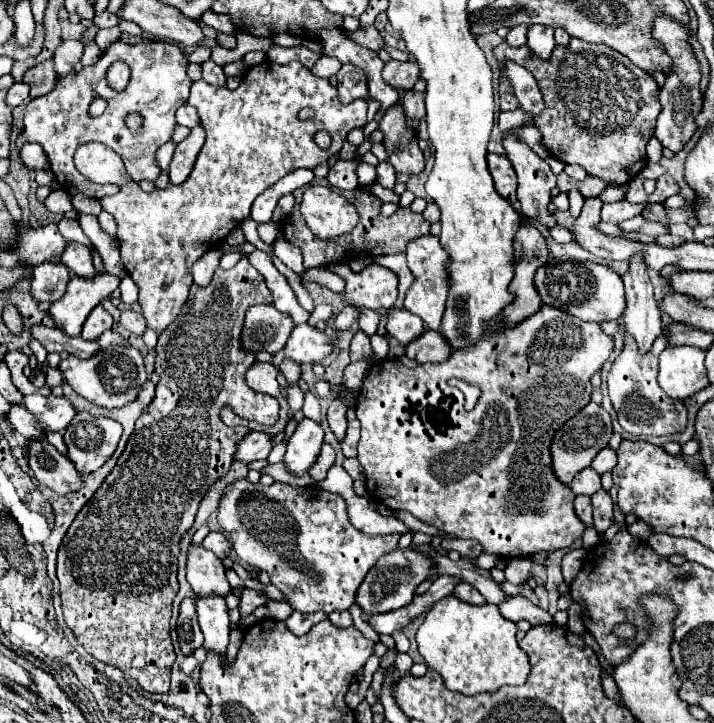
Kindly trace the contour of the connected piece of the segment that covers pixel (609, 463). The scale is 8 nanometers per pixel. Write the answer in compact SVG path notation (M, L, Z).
M610 448L600 450L600 454L596 454L596 458L592 460L592 468L594 468L598 474L606 474L606 472L610 472L614 466L616 466L616 452L610 450Z

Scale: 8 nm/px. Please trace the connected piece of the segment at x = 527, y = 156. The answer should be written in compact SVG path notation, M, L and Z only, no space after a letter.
M520 128L510 130L510 134L504 136L502 144L504 144L504 150L506 150L508 160L512 162L514 170L518 174L518 202L520 202L520 210L522 210L522 214L526 214L530 218L536 218L544 226L552 228L552 226L556 226L556 220L548 212L548 204L550 204L550 190L556 186L556 174L550 170L550 166L548 166L546 160L542 160L536 152L532 152L528 144L522 144L518 140L518 136L514 134L516 130L520 130Z

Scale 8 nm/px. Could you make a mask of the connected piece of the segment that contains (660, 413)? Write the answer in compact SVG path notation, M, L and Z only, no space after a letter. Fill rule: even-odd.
M624 334L624 350L614 362L610 374L608 374L608 394L612 400L612 406L618 414L618 422L626 432L632 434L678 434L686 428L686 406L682 402L676 402L668 398L658 382L658 358L652 354L640 356L636 350L636 344L628 334Z

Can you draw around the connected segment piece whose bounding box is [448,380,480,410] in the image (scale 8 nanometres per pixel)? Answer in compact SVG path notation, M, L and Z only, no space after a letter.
M450 380L448 384L450 384L450 386L460 388L460 392L462 392L462 394L464 394L464 398L466 398L464 408L466 408L466 410L472 410L472 408L474 408L474 404L476 404L476 398L480 396L480 390L478 390L478 388L474 388L474 386L468 386L468 384L460 382L460 380Z

